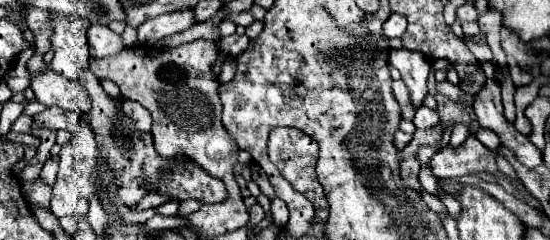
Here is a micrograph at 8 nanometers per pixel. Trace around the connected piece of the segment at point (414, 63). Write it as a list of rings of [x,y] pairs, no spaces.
[[[392,49],[390,51],[390,63],[402,73],[402,81],[410,89],[412,101],[416,107],[422,105],[422,99],[428,93],[428,73],[430,73],[430,59],[426,59],[418,51],[410,49]]]

